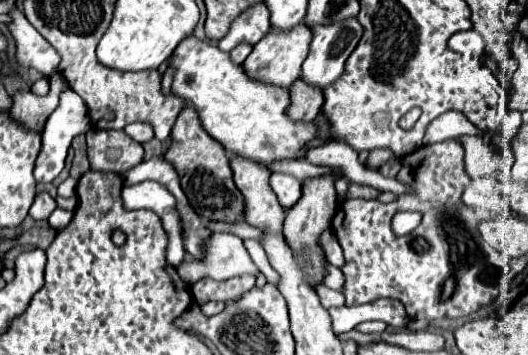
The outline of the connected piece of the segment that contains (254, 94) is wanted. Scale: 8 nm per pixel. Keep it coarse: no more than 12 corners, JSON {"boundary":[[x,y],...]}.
{"boundary":[[188,36],[172,92],[228,152],[306,158],[314,122],[290,90]]}

